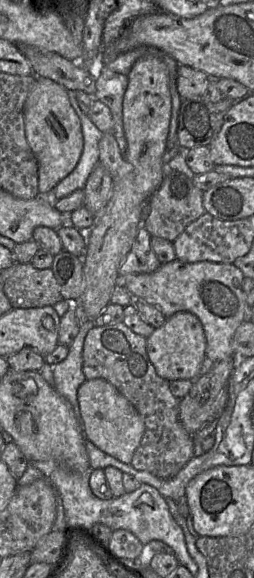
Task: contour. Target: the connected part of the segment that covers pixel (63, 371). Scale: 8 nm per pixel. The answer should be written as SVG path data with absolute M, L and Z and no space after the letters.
M92 320L82 322L77 336L69 346L67 357L53 366L54 388L71 404L80 424L77 391L86 380L82 369L83 344L88 331L98 325Z

